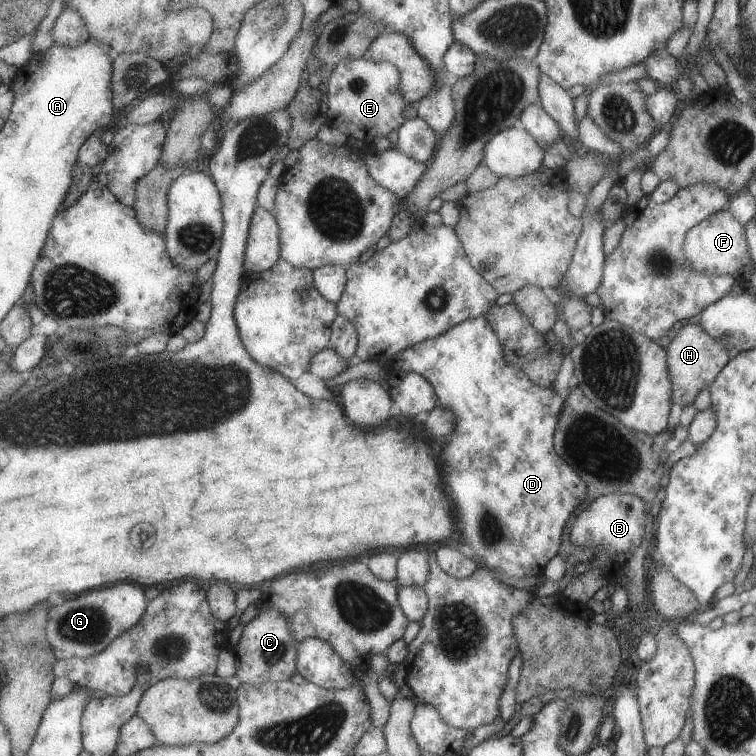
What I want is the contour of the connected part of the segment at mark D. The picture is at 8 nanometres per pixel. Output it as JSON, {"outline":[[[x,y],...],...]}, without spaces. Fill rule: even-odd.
{"outline":[[[484,316],[461,321],[459,325],[452,326],[451,329],[447,329],[436,337],[418,342],[412,347],[402,350],[401,354],[397,354],[397,358],[395,358],[395,370],[403,372],[403,368],[411,368],[413,372],[418,372],[425,378],[432,386],[439,404],[452,410],[454,414],[455,436],[451,436],[447,440],[447,446],[441,448],[441,460],[445,466],[445,490],[449,490],[449,498],[453,498],[453,504],[456,508],[458,539],[465,542],[473,550],[473,559],[480,566],[517,578],[532,575],[541,578],[544,574],[543,568],[549,559],[557,555],[559,538],[561,538],[561,530],[563,530],[565,520],[569,518],[569,514],[575,512],[575,508],[586,495],[586,484],[581,480],[581,477],[574,470],[571,470],[569,464],[565,464],[553,450],[553,432],[555,432],[555,424],[557,424],[559,413],[563,408],[564,399],[555,391],[531,382],[521,369],[511,366],[503,360],[497,335]]]}

